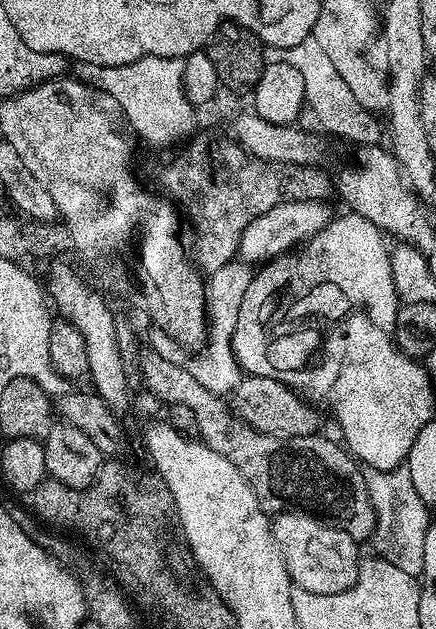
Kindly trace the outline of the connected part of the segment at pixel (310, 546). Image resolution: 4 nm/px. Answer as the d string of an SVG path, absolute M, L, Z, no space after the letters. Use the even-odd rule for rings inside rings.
M285 510L272 517L273 537L283 554L289 579L296 587L311 594L339 594L355 586L362 553L357 553L358 541L349 537L346 532L322 522L316 515L306 514L300 510Z

